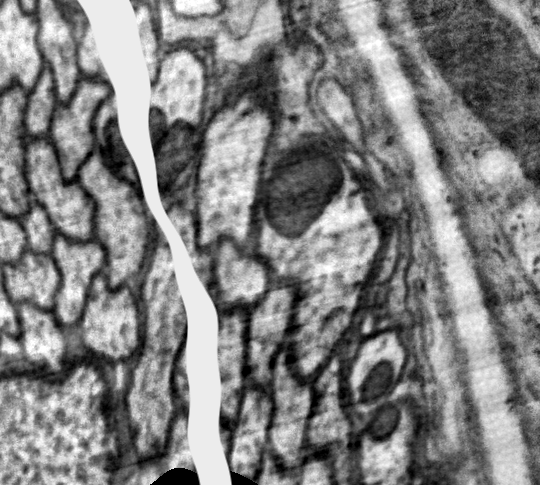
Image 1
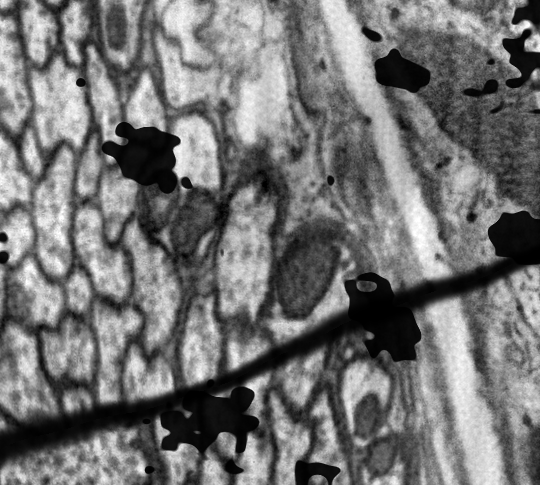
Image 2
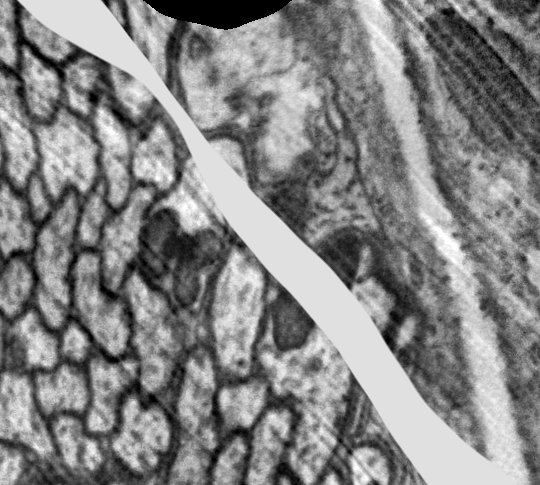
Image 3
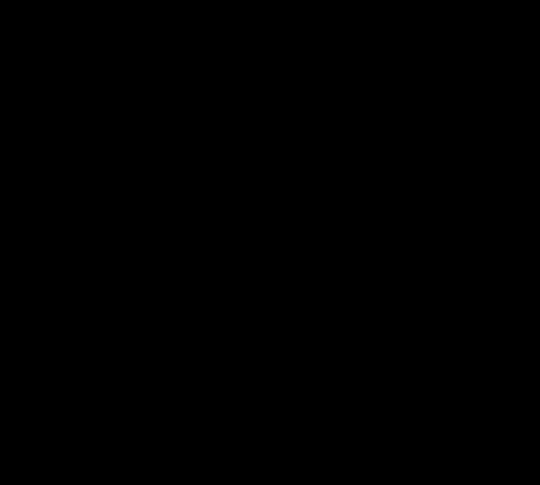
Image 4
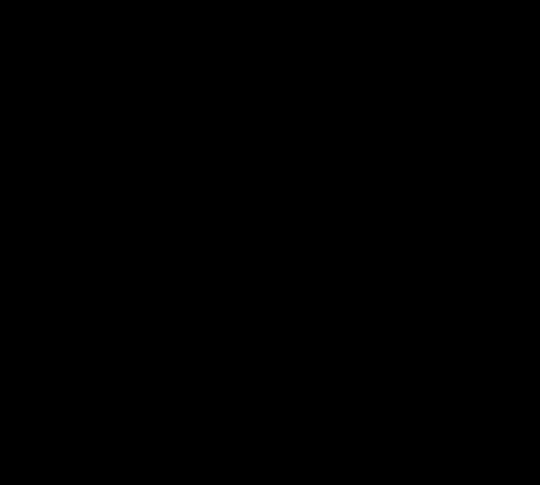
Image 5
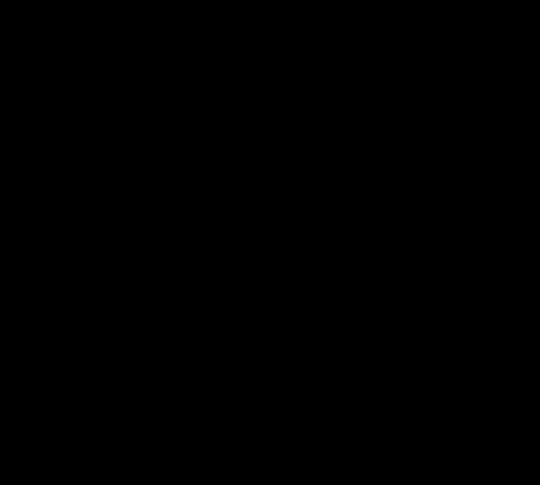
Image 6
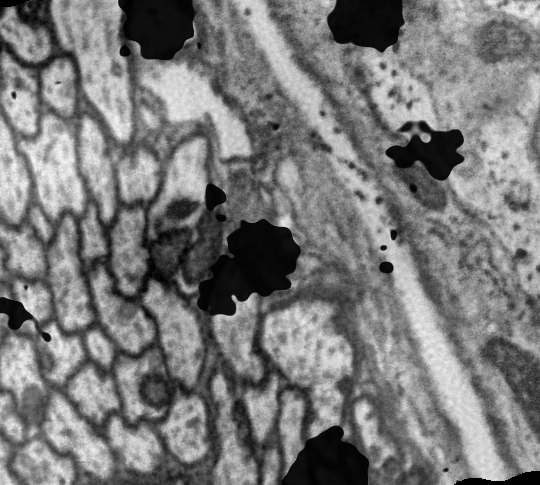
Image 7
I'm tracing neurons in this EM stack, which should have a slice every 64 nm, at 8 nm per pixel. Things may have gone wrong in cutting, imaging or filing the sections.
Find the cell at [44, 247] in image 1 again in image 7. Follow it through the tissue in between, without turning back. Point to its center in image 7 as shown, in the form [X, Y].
[102, 351]

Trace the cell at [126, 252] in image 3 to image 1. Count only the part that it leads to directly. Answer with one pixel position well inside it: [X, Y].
[71, 129]

